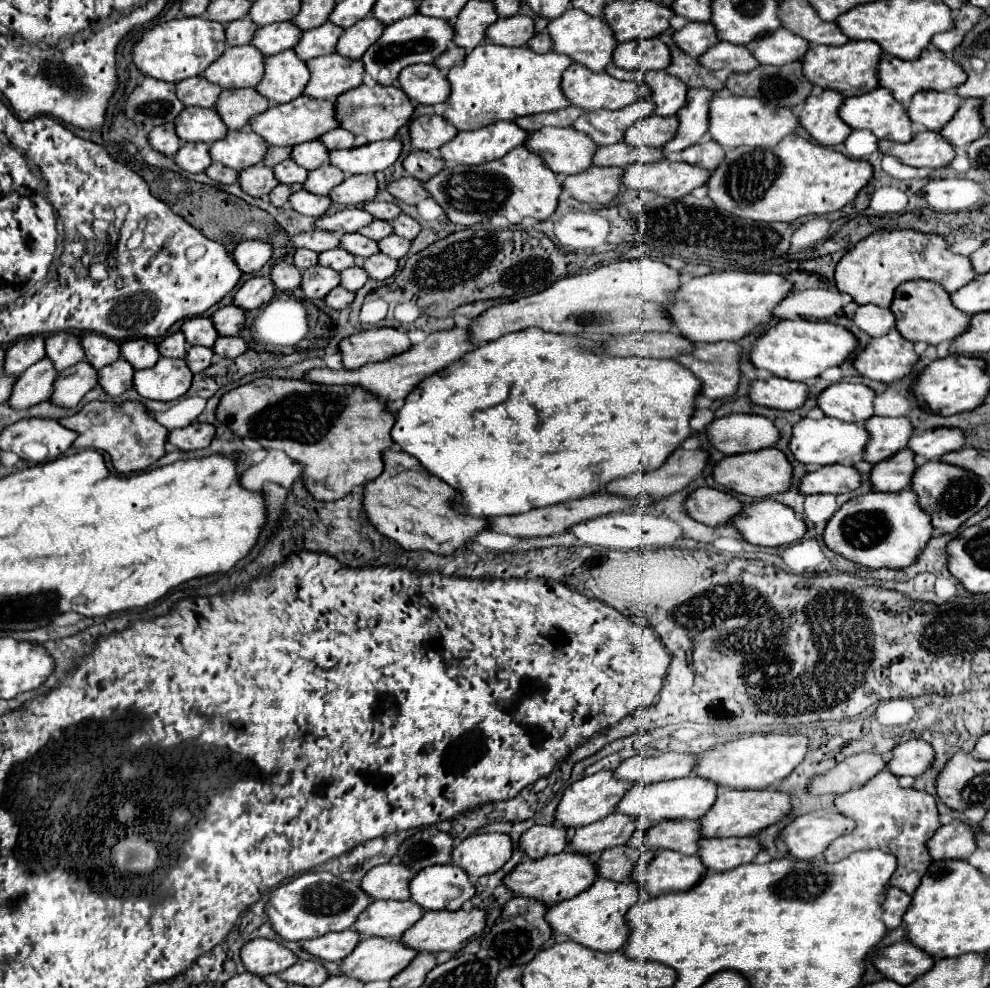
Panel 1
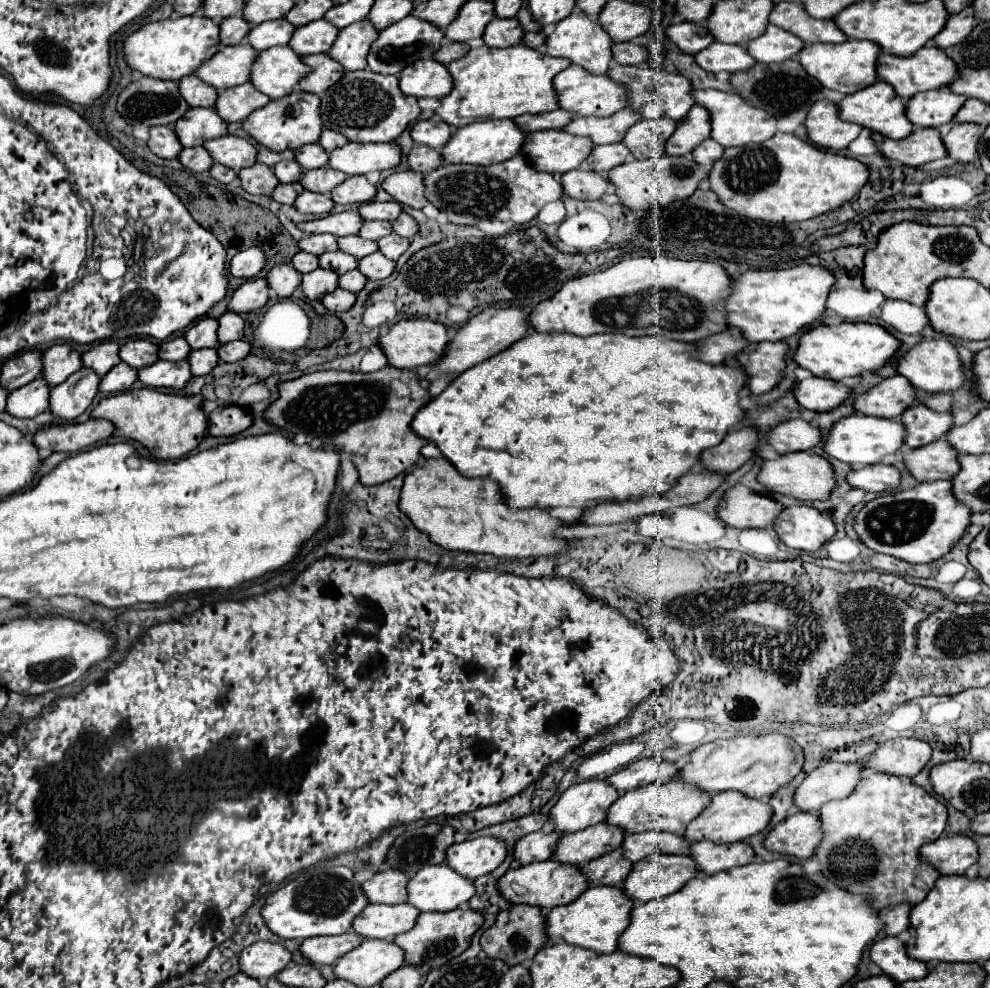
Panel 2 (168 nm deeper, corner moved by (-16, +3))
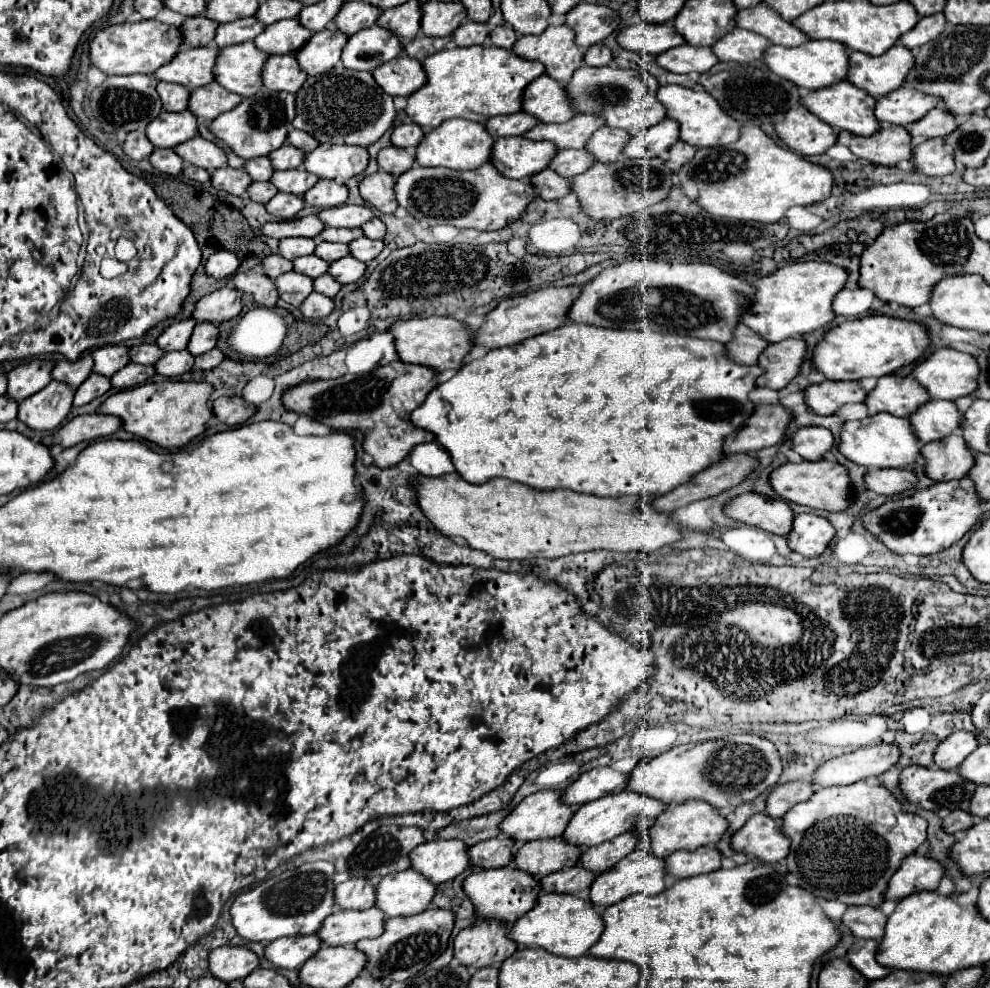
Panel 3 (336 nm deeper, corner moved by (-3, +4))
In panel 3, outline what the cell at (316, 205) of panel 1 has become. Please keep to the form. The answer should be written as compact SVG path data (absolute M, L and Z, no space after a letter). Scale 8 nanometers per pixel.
M277 193L265 209L275 215L277 219L293 219L301 209L303 209L303 199L291 193Z

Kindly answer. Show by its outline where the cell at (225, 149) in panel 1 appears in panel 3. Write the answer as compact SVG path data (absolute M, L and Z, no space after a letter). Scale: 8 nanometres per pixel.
M193 137L177 147L173 147L173 151L187 163L195 165L195 167L203 167L209 173L213 169L219 169L223 165L227 165L227 157L223 153L221 147L217 147L213 141L207 141L203 137Z

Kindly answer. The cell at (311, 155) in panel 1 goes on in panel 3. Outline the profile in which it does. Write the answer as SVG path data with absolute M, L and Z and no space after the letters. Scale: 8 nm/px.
M283 143L279 149L271 151L267 157L269 157L275 171L285 171L285 169L301 167L305 153L293 145L289 145L289 143Z

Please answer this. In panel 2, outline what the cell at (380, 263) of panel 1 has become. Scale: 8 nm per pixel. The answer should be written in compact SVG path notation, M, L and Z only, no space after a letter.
M374 252L358 262L358 270L368 278L368 280L382 280L388 278L396 268L396 262L390 258L384 258L384 254Z

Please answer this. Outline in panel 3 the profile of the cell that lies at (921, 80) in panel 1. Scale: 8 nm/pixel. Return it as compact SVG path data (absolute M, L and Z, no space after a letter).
M895 43L881 57L867 57L859 51L849 51L849 71L847 79L865 89L871 97L879 99L901 87L907 71L913 67L913 55L901 43Z

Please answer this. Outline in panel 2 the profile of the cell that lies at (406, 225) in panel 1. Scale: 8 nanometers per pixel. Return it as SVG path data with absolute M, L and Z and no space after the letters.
M400 214L394 222L392 222L392 226L394 226L394 232L396 234L400 234L400 236L404 236L404 238L414 238L416 234L418 234L418 230L420 230L420 226L418 226L418 222L410 216L410 214Z

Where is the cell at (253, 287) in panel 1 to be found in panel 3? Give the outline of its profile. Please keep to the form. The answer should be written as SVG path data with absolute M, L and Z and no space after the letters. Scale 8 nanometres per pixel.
M223 287L217 289L205 297L201 297L195 305L195 311L191 313L191 317L199 323L199 321L207 321L207 323L223 323L229 321L233 317L237 317L241 311L241 301L235 289Z

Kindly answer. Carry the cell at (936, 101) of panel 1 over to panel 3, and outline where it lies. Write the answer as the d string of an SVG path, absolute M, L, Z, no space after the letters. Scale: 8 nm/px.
M895 89L883 97L877 99L875 117L879 123L891 123L907 127L915 121L919 121L927 111L935 109L939 105L937 97L931 97L927 93L919 93L915 89Z

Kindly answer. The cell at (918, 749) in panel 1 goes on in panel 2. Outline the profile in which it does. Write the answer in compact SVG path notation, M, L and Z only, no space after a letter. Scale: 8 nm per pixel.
M894 738L884 742L864 766L878 772L912 778L928 764L930 758L932 748L928 742L916 738Z

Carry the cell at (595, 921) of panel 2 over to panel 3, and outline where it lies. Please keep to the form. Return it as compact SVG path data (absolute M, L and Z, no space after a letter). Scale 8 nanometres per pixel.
M541 893L535 907L511 925L509 939L525 947L541 947L561 957L581 957L589 951L591 945L595 945L601 931L603 919L599 915L599 909L587 899L561 893Z

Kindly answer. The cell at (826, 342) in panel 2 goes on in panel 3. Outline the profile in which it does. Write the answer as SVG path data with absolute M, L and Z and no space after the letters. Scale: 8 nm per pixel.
M869 315L851 319L831 329L825 339L815 347L813 365L833 381L859 381L863 377L883 377L897 369L915 363L929 349L929 333L925 323L895 319L887 315Z

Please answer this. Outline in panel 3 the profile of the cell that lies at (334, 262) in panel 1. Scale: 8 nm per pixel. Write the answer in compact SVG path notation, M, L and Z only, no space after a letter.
M307 255L307 257L297 257L293 261L293 269L297 273L301 273L301 275L307 275L307 277L315 279L315 277L327 273L329 263L323 261L323 259L319 259L319 257L315 257L315 255Z

